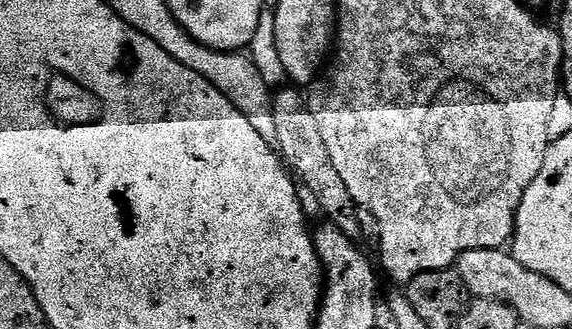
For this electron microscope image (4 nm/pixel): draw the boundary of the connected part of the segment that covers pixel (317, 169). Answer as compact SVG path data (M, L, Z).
M292 87L281 88L272 102L275 146L289 170L302 182L303 188L314 191L320 204L320 213L328 216L327 220L339 227L347 237L359 238L361 225L357 217L356 200L350 195L346 183L342 183L338 171L334 171L334 163L330 163L330 151L326 151L326 143L322 143L322 134L316 130L314 115L308 110L305 98L295 92L299 93Z

